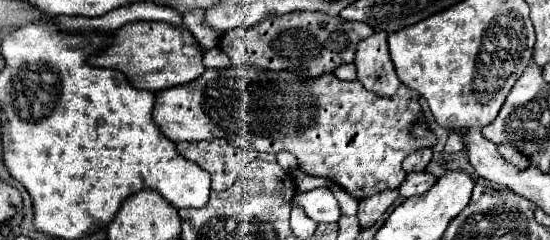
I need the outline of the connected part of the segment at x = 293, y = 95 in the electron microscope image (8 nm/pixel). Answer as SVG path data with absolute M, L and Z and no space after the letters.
M225 68L225 70L205 70L197 80L173 86L155 94L153 122L157 128L173 142L201 142L211 138L227 138L243 150L257 152L281 152L287 150L297 156L299 168L311 176L331 178L335 184L343 186L353 198L363 200L387 188L399 188L405 180L401 162L415 150L433 146L435 136L413 138L411 126L423 118L419 106L419 94L407 86L391 98L375 96L365 90L361 82L343 82L333 74L319 76L311 82L301 82L289 72L271 72L261 68Z

